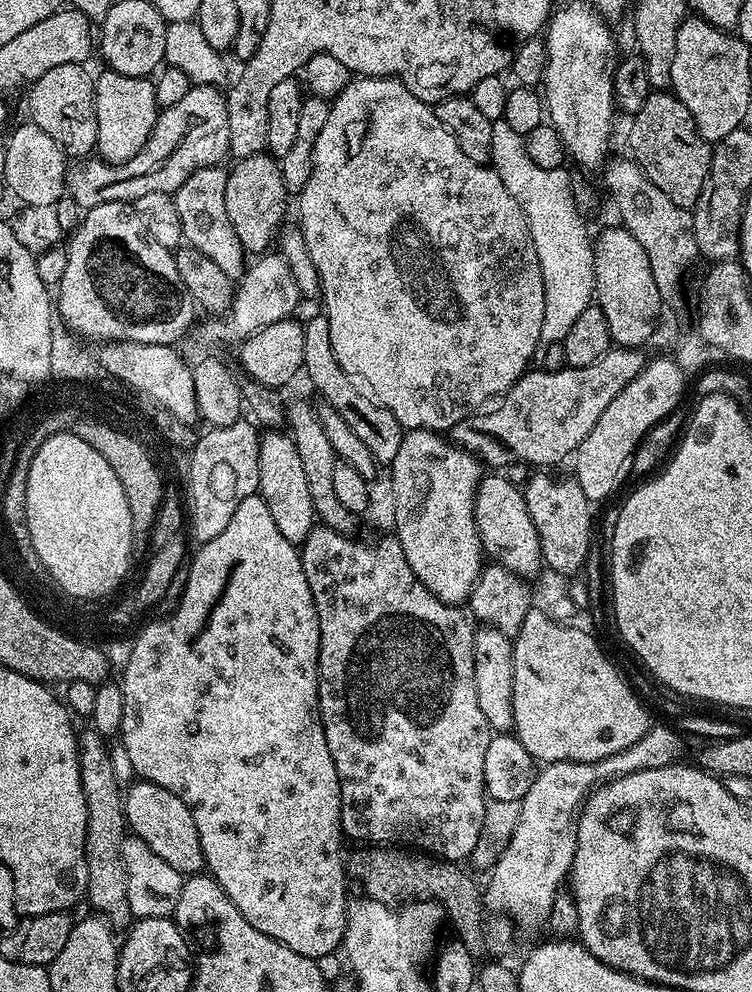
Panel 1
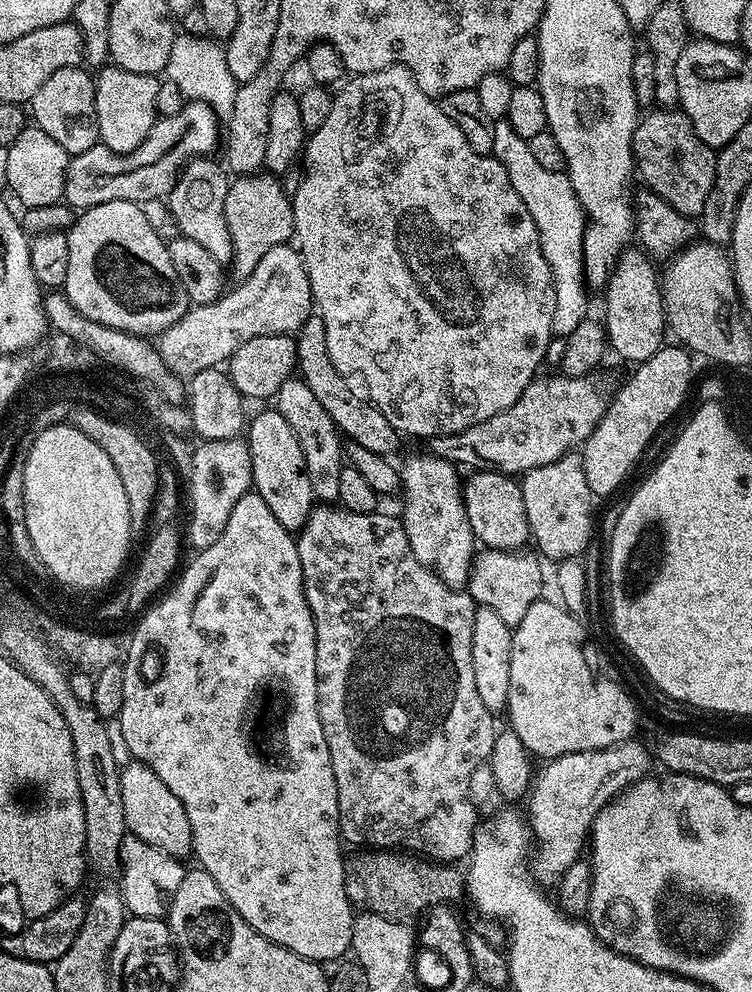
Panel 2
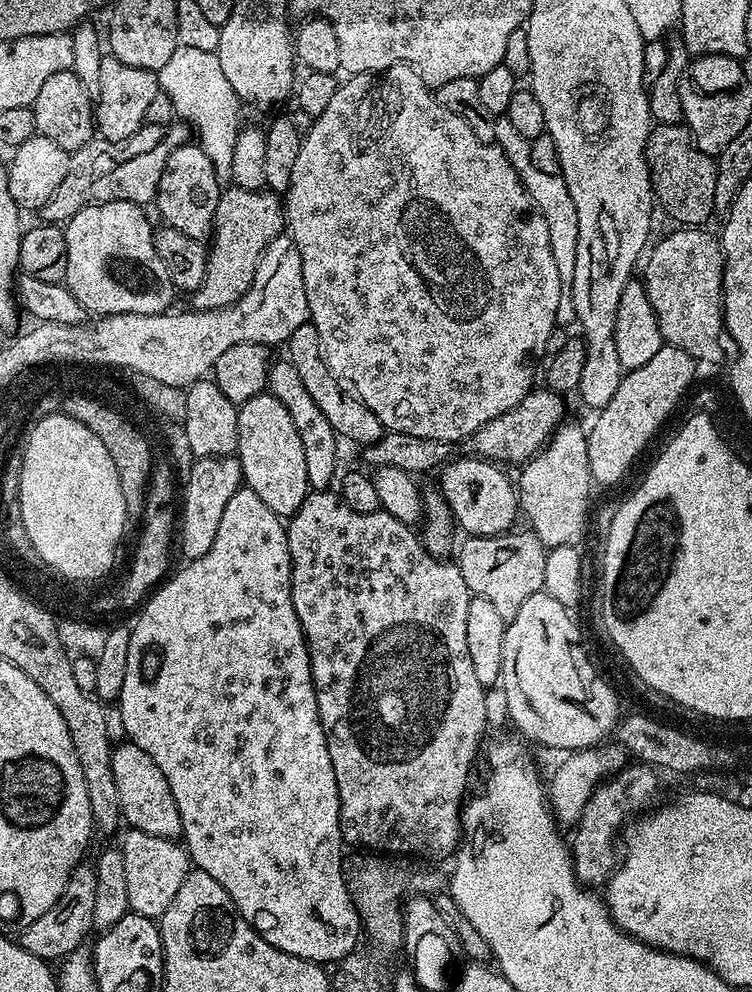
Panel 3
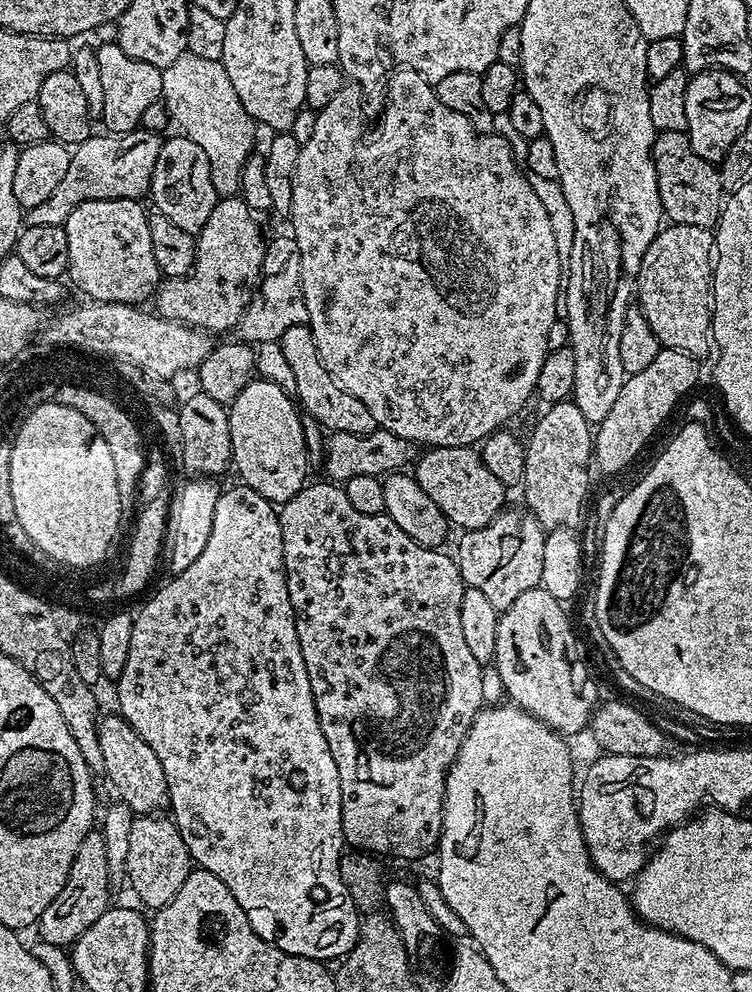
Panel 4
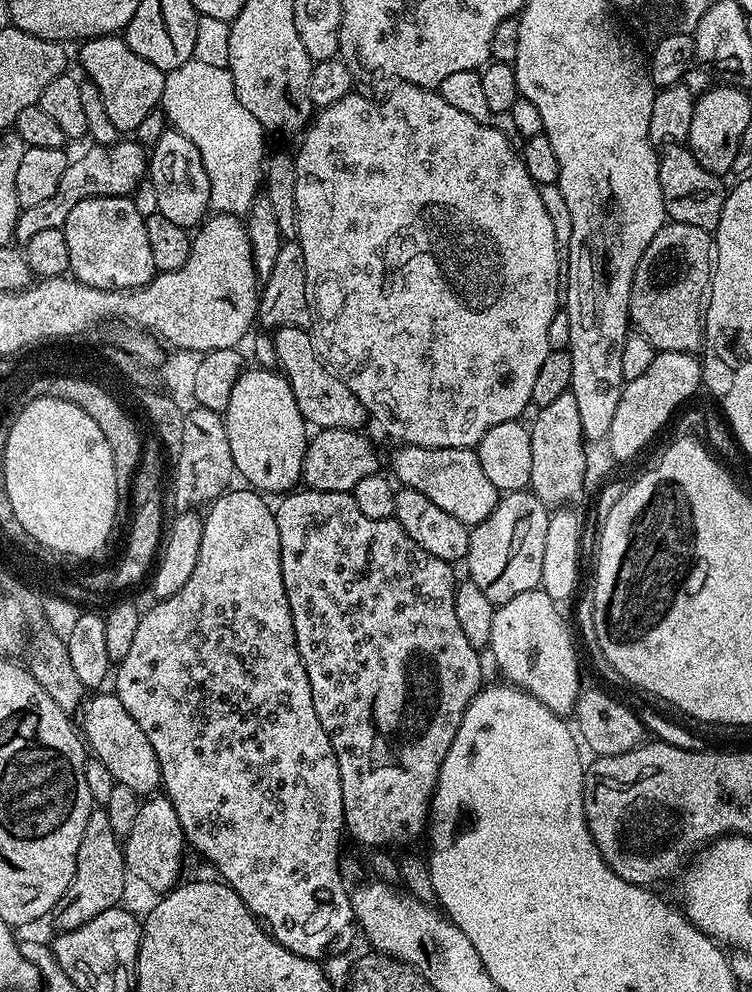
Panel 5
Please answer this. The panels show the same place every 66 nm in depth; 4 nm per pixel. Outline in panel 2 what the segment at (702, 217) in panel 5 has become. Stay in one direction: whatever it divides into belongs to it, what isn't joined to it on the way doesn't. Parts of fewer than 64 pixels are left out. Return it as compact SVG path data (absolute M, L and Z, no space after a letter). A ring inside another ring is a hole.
M657 107L656 112L652 112L643 117L640 123L636 125L636 133L632 139L632 157L636 160L636 168L638 169L639 175L640 172L644 175L644 180L651 191L658 193L658 195L663 198L670 206L674 206L674 210L678 210L678 214L687 216L689 218L699 217L700 213L704 210L704 203L706 198L710 194L710 186L714 186L714 174L716 173L716 152L710 146L706 146L702 142L702 138L698 138L698 134L694 134L694 126L690 122L690 118L682 110L677 110L676 108L662 108Z

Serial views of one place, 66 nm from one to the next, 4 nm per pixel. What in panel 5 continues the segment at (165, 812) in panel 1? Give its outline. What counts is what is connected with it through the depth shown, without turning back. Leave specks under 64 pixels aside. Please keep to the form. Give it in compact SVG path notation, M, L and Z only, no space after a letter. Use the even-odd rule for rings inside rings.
M104 694L89 695L82 705L82 713L84 712L82 736L90 749L91 755L93 752L100 759L101 766L113 776L112 780L115 783L129 787L130 790L136 792L138 797L144 798L155 793L161 787L161 783L158 754L154 754L154 746L150 746L149 740L146 739L146 733L142 731L142 726L138 726L138 722L134 722L134 718L130 718L130 710L126 710L126 706L122 706L122 702L115 694L100 695Z

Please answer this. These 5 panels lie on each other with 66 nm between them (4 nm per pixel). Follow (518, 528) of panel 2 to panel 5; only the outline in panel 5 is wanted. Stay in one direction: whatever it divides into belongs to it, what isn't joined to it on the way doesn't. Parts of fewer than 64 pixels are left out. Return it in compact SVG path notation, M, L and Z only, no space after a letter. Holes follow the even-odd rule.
M404 444L396 449L398 449L397 452L392 456L393 473L391 472L391 475L397 481L400 479L399 483L403 487L413 488L426 494L426 498L430 498L430 502L434 502L434 506L442 506L442 510L446 510L446 514L454 514L454 518L458 518L458 522L469 526L481 524L496 508L498 491L494 483L486 478L476 450L471 448L423 448L417 444Z

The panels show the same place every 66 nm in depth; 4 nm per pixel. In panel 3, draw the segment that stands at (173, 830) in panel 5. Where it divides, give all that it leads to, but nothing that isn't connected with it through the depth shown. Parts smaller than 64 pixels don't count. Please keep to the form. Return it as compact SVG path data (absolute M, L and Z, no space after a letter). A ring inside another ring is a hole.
M137 828L125 831L124 841L119 841L122 858L125 860L126 887L129 895L129 909L140 916L159 918L174 902L174 894L182 890L182 882L190 871L188 849L176 840L158 838Z

